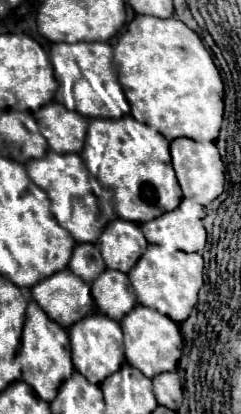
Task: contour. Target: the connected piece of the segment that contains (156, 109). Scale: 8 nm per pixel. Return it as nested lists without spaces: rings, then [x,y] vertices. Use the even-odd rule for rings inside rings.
[[[136,16],[114,44],[118,80],[138,122],[156,128],[164,138],[214,142],[224,114],[224,84],[202,39],[176,18]]]

